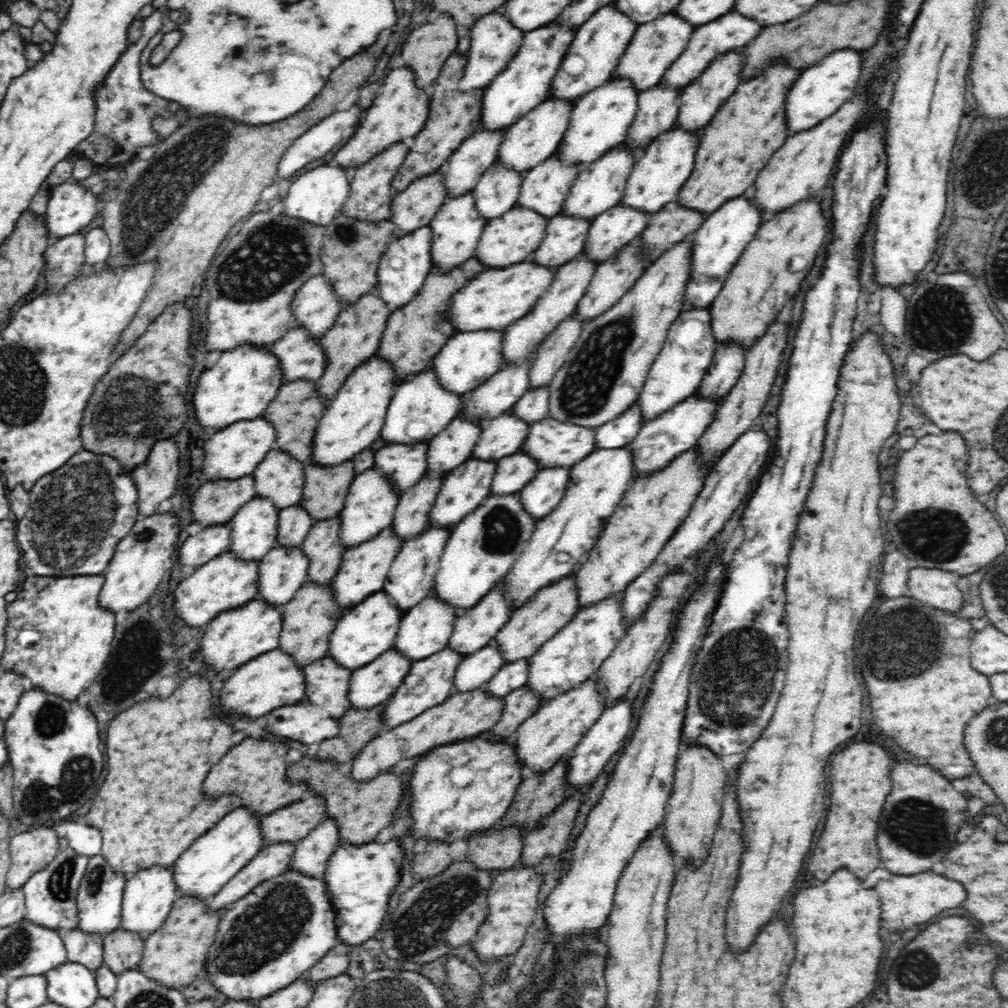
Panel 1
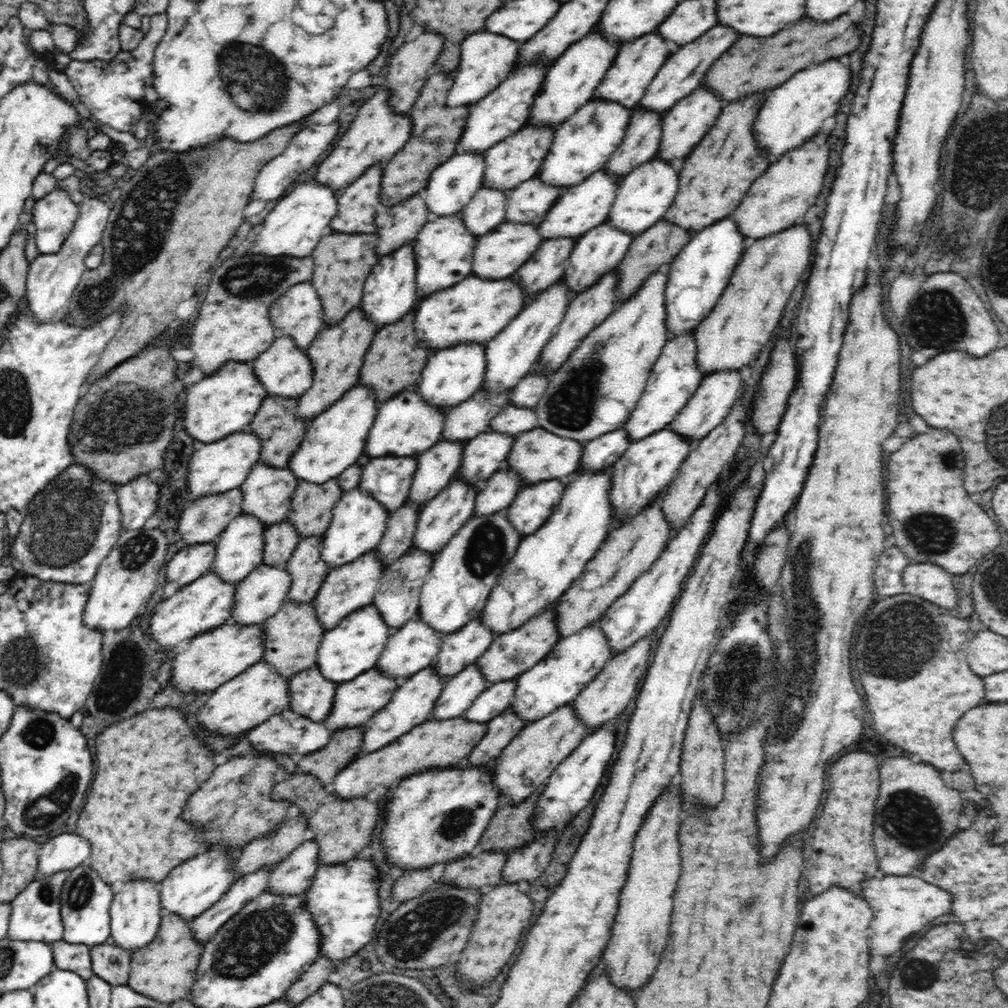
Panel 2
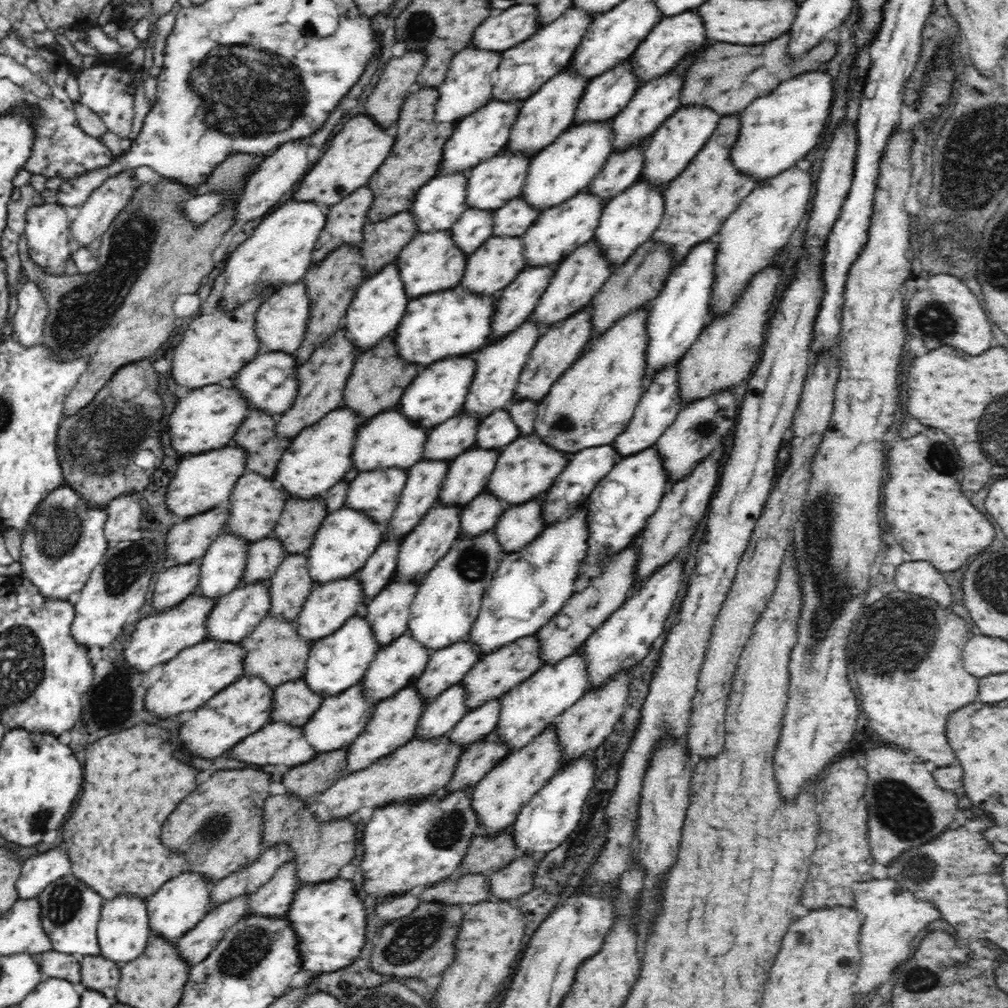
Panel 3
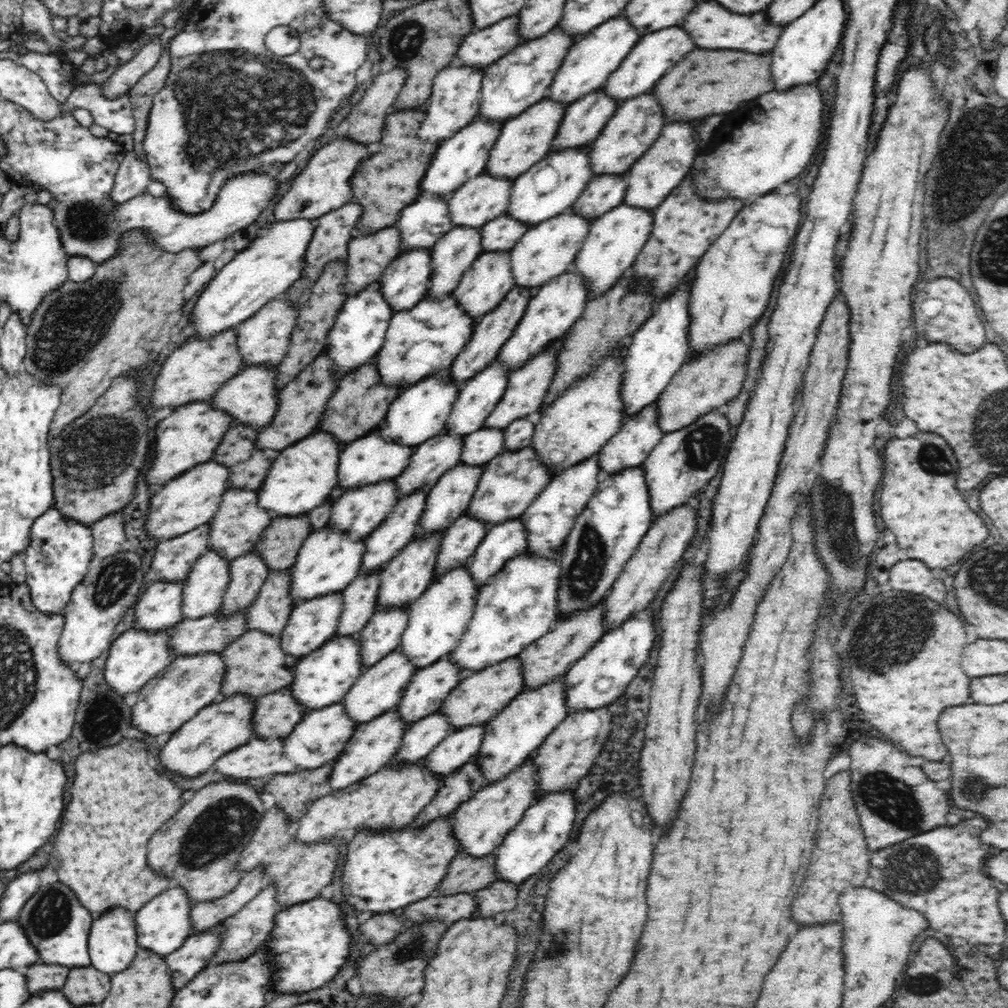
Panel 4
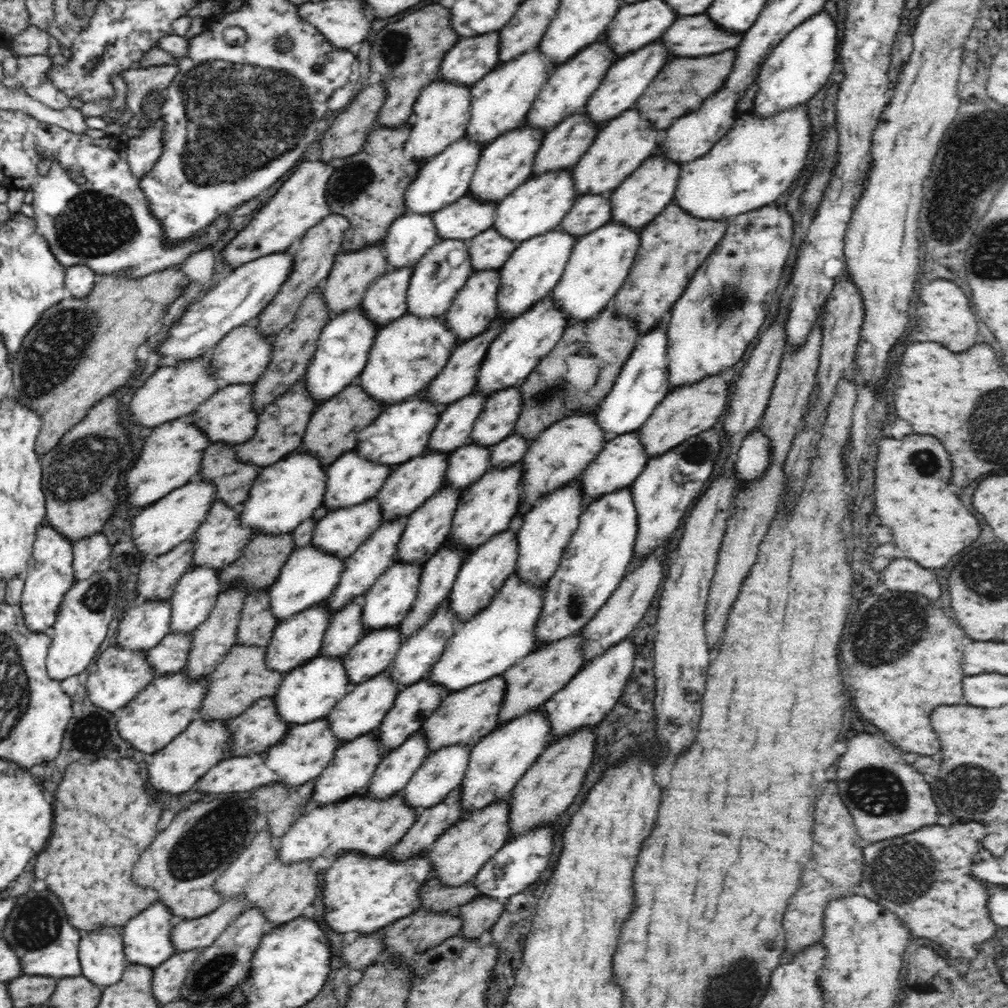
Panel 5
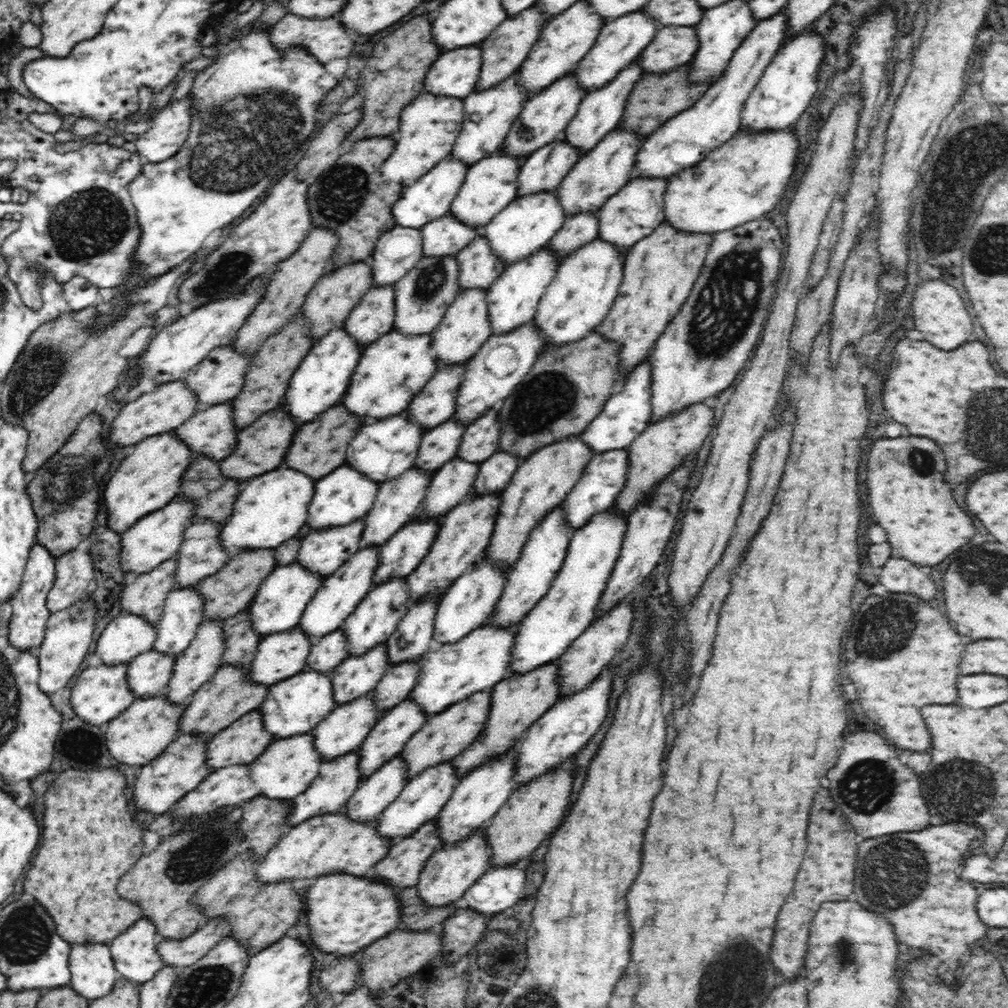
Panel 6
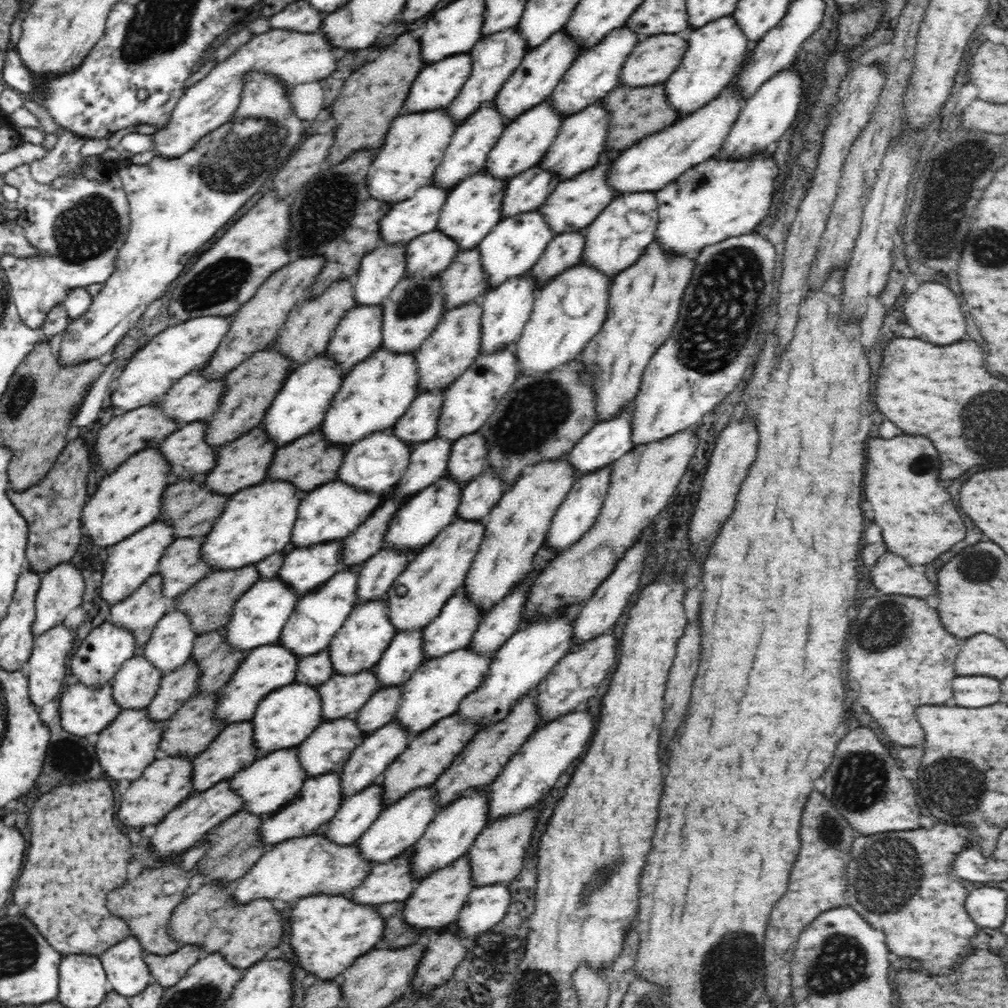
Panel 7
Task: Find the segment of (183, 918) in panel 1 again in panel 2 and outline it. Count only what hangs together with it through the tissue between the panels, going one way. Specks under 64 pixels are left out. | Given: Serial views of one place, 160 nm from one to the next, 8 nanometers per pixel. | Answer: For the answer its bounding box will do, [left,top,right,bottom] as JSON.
[127,913,203,1004]

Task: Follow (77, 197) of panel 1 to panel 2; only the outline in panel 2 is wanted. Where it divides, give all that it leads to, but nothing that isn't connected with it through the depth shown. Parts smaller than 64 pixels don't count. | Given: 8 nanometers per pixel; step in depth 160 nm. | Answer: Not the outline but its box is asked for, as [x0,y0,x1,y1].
[32,188,79,254]

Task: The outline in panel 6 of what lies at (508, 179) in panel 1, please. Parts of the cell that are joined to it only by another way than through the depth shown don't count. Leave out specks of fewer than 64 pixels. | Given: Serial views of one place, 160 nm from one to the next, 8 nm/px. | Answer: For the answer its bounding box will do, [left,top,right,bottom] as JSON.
[393,254,461,336]

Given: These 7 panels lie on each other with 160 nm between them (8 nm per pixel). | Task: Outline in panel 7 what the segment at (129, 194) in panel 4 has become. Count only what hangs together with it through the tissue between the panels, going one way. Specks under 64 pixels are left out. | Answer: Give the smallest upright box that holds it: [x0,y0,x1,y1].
[153,28,337,158]

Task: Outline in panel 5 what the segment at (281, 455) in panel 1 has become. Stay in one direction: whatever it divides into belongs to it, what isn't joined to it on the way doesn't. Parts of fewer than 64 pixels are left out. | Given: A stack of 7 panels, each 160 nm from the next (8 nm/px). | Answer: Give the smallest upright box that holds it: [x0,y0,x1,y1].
[190,500,254,571]

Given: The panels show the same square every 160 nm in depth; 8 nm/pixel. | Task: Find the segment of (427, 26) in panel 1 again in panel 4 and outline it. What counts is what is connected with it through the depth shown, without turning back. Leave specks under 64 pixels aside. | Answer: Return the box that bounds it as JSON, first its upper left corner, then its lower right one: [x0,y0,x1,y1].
[344,68,406,144]

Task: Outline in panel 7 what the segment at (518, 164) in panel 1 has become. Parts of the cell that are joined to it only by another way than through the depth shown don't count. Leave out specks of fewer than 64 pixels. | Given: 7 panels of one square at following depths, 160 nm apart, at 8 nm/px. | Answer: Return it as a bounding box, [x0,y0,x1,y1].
[405,229,459,276]

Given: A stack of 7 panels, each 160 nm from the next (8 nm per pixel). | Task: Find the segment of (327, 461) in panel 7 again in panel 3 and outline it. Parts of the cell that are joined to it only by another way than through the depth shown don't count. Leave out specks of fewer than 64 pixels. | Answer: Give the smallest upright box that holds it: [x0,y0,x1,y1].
[342,332,420,424]

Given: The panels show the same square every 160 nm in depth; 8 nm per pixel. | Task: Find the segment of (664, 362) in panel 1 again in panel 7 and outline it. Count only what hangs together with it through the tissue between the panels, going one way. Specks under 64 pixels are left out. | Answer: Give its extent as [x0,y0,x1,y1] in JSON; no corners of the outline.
[545,465,611,551]

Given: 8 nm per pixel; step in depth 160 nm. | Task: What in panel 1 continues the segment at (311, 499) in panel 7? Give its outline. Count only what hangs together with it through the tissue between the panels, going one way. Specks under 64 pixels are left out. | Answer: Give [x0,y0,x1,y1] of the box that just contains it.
[380,369,463,443]

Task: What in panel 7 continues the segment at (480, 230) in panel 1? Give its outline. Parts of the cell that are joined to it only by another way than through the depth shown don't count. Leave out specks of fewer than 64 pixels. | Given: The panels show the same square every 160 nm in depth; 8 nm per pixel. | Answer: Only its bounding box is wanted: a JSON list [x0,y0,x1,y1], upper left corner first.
[325,304,383,375]

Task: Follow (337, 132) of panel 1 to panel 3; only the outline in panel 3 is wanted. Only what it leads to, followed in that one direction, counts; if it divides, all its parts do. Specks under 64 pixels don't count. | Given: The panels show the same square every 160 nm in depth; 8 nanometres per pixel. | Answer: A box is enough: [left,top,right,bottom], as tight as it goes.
[235,139,311,220]

